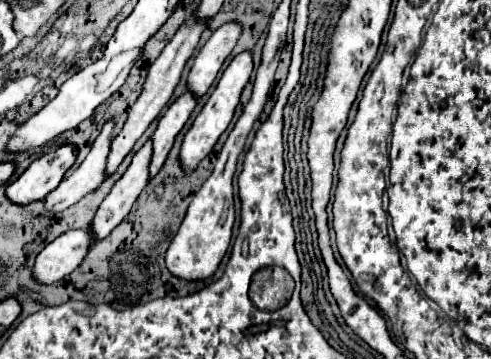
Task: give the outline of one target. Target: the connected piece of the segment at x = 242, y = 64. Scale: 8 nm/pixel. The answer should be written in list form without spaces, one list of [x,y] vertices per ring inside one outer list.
[[[244,51],[240,55],[236,55],[230,65],[226,67],[226,71],[222,73],[214,93],[210,95],[210,99],[206,101],[206,105],[202,107],[200,115],[194,119],[192,127],[188,129],[188,133],[184,135],[184,143],[182,143],[182,151],[180,151],[180,161],[184,165],[184,171],[192,171],[196,167],[196,163],[200,163],[210,151],[212,147],[216,145],[218,137],[228,129],[232,117],[234,117],[234,111],[240,103],[240,93],[244,91],[244,87],[248,85],[250,81],[250,75],[254,71],[254,61],[252,61],[252,51]]]

